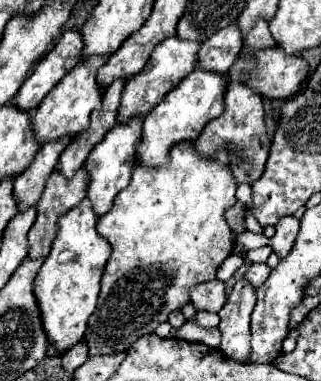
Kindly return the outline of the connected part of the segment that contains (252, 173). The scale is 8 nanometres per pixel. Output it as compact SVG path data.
M258 18L254 22L254 26L250 28L250 32L246 34L244 46L240 50L240 54L236 56L236 62L232 64L232 68L226 72L228 76L228 88L226 88L226 96L224 96L224 104L226 110L220 118L214 118L206 124L206 128L200 132L198 136L198 152L200 154L212 154L216 148L220 148L224 142L234 142L242 148L242 156L244 160L240 162L240 166L234 170L234 176L238 182L256 182L266 166L268 154L270 154L270 138L266 134L266 124L264 124L264 108L262 108L262 96L258 92L254 92L248 84L244 84L242 74L250 74L256 68L256 56L254 50L266 50L266 48L274 48L276 40L272 38L270 30L268 30L268 20Z

